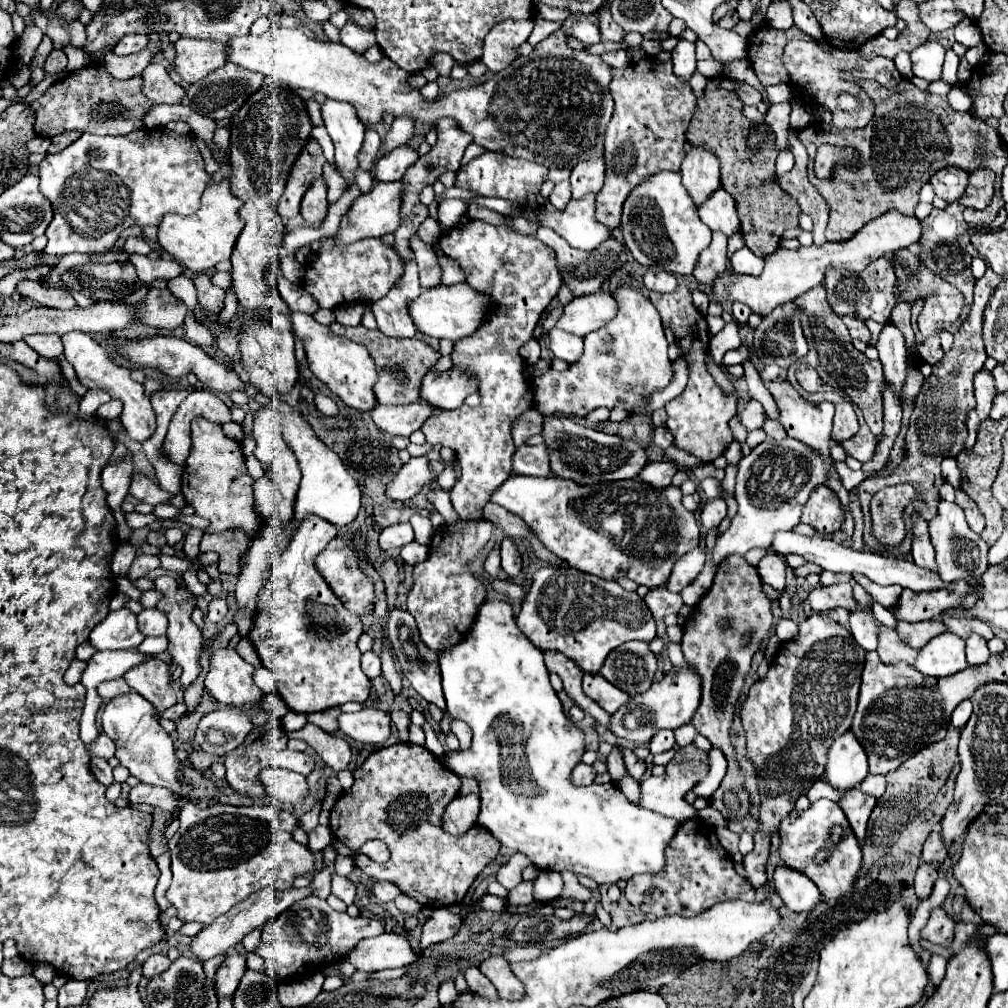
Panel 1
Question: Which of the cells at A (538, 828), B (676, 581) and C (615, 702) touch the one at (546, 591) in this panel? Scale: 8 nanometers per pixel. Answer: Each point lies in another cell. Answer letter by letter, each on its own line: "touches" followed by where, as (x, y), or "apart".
A: touches (526, 636)
B: apart
C: touches (591, 672)

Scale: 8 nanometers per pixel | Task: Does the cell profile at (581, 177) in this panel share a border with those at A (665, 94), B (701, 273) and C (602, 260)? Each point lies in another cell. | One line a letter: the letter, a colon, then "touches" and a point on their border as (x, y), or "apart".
A: touches (604, 176)
B: apart
C: apart

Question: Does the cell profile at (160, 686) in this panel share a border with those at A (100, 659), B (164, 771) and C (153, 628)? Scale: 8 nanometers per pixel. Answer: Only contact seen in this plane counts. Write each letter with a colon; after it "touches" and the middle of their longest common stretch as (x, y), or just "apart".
A: touches (133, 666)
B: touches (146, 700)
C: apart

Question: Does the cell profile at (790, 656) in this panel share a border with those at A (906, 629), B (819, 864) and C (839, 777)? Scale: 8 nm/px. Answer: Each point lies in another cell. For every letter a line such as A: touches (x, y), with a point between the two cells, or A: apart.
A: apart
B: touches (782, 819)
C: touches (827, 749)

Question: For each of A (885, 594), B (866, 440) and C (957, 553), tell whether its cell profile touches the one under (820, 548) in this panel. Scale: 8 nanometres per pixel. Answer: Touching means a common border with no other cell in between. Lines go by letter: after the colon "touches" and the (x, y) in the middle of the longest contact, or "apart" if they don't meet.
A: touches (877, 582)
B: apart
C: touches (942, 579)

